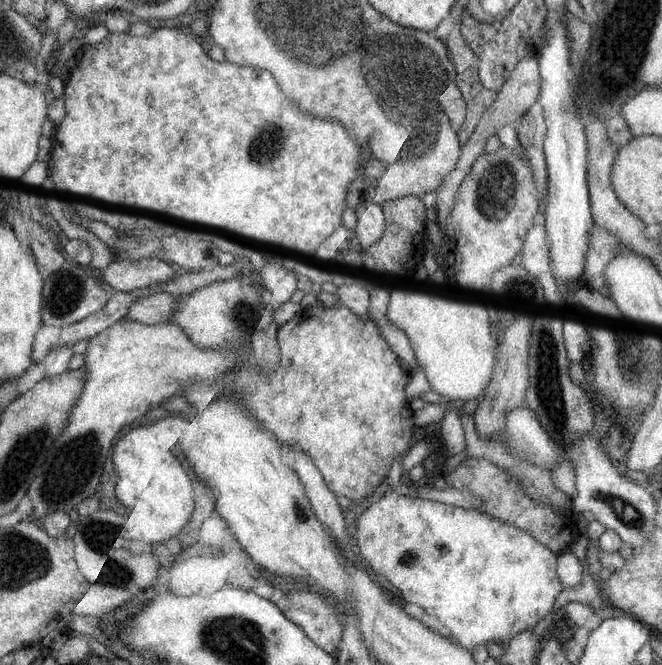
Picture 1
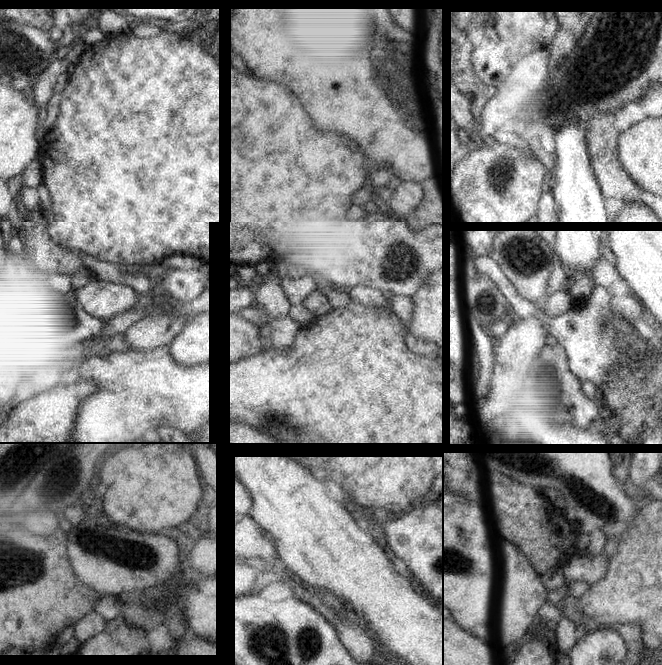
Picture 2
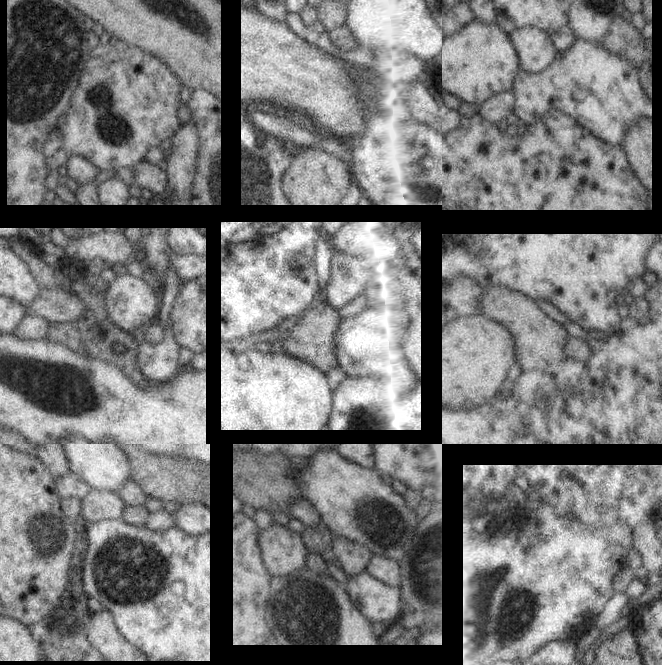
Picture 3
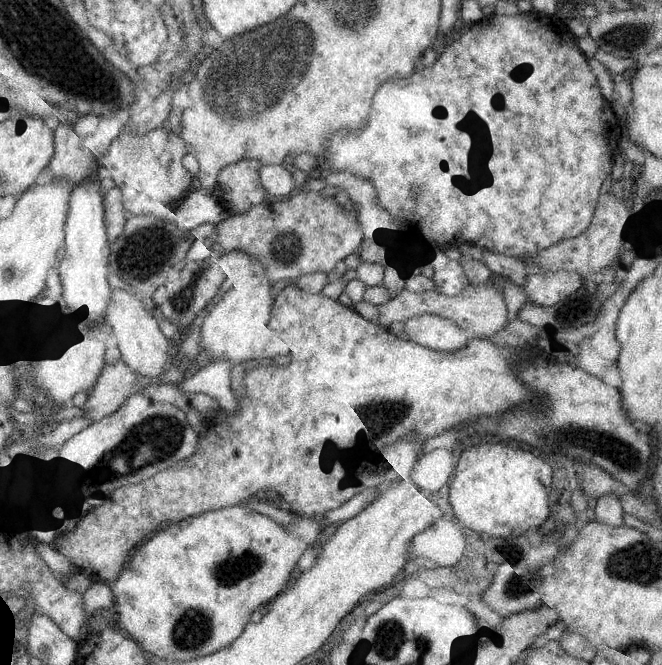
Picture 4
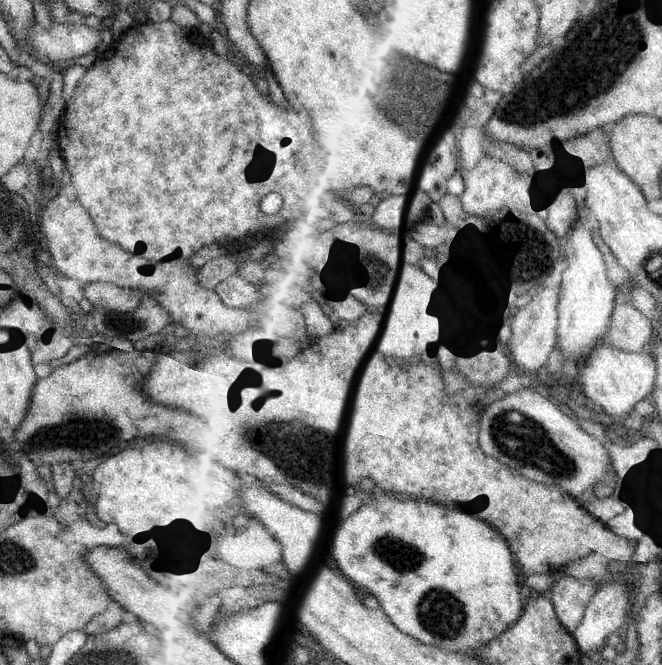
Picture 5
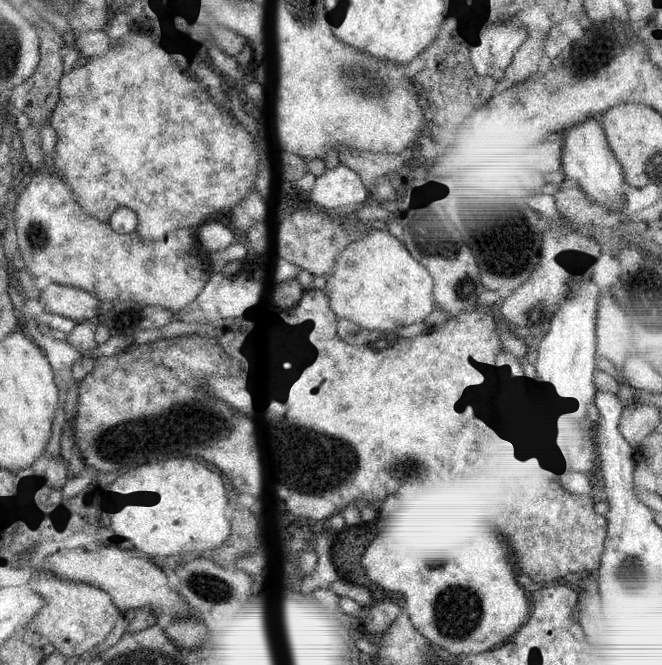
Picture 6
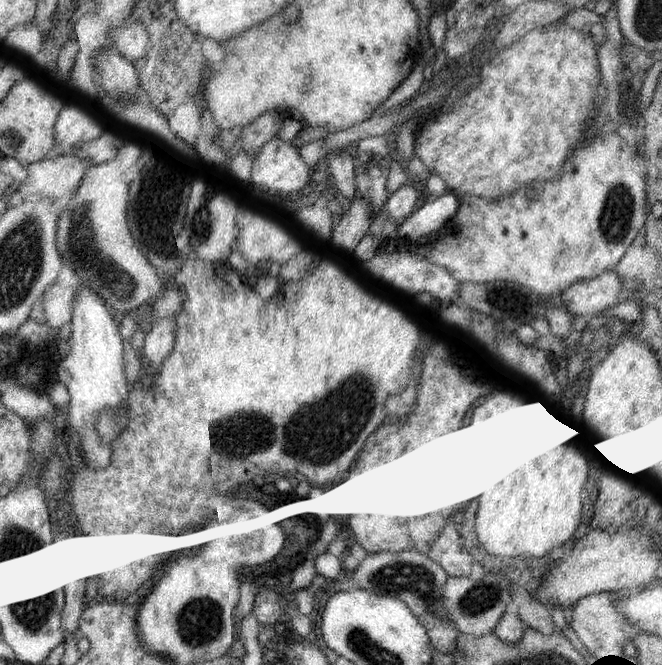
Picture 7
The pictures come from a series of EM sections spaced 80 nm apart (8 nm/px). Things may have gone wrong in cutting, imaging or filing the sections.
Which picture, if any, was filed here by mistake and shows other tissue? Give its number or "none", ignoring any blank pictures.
3

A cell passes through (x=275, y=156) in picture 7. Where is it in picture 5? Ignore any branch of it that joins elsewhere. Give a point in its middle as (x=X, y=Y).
(x=392, y=213)

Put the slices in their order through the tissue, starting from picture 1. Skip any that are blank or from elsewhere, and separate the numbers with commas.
1, 2, 4, 5, 6, 7

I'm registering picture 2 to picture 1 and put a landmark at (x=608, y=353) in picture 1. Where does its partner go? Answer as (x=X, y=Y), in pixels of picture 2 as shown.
(x=611, y=368)

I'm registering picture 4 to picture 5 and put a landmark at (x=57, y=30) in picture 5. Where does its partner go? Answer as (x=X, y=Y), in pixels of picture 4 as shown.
(x=621, y=20)

